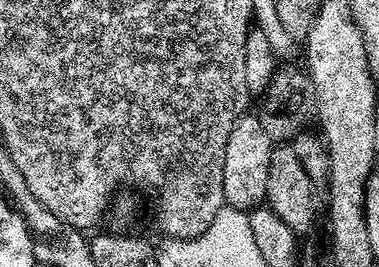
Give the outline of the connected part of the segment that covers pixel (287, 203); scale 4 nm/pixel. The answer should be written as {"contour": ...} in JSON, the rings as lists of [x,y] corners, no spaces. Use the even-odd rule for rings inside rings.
{"contour":[[[302,135],[300,137],[294,137],[292,141],[278,144],[271,155],[271,171],[267,175],[267,195],[265,196],[265,201],[267,202],[268,208],[273,209],[275,215],[279,215],[279,219],[283,219],[283,223],[287,223],[287,227],[291,227],[294,233],[298,235],[304,235],[304,233],[312,227],[313,220],[317,217],[317,212],[319,212],[320,209],[322,212],[322,210],[326,208],[327,194],[329,192],[329,155],[326,146],[322,144],[320,140],[317,142],[315,138],[309,136],[310,135]]]}

